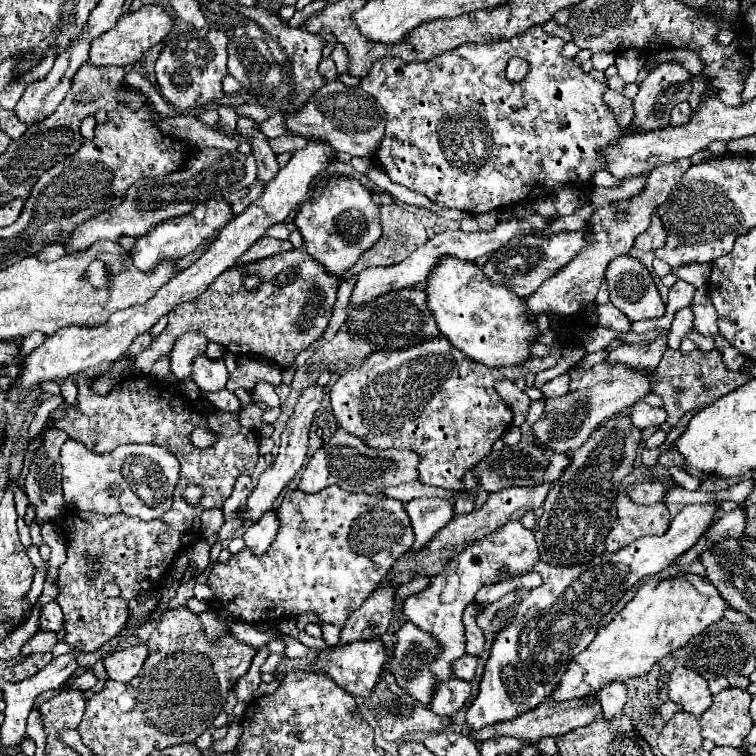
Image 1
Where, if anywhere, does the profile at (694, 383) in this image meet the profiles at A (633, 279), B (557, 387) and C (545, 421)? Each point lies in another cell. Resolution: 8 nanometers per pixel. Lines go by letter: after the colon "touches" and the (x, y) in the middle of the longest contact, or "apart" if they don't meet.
A: apart
B: apart
C: touches (649, 382)

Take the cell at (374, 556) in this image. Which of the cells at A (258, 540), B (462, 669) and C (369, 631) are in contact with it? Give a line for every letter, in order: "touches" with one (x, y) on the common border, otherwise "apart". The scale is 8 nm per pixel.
A: touches (274, 538)
B: apart
C: touches (364, 600)

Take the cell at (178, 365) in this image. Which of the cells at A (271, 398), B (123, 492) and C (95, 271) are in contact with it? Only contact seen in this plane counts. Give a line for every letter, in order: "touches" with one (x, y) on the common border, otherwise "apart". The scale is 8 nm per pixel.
A: apart
B: apart
C: apart

